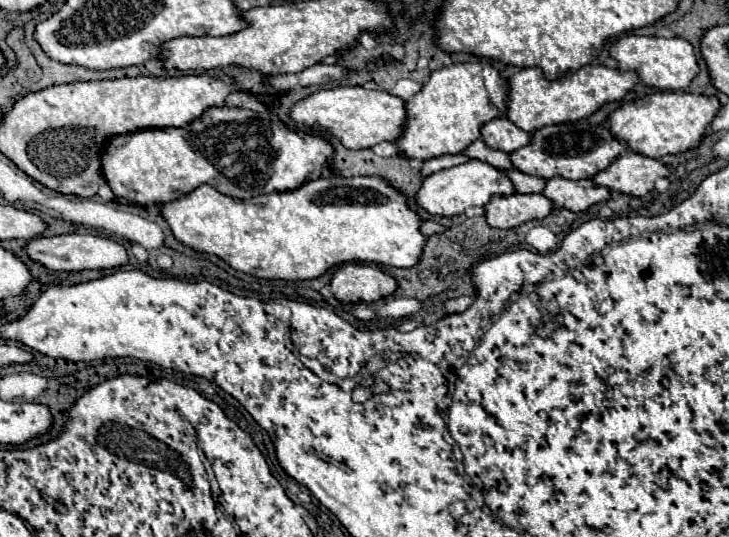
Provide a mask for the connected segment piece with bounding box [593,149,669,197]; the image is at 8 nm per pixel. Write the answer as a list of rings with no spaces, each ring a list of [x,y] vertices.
[[[627,151],[627,155],[617,157],[605,171],[597,173],[593,181],[597,185],[609,187],[611,191],[619,191],[633,197],[643,197],[653,191],[653,183],[657,177],[667,177],[669,167],[659,159]]]

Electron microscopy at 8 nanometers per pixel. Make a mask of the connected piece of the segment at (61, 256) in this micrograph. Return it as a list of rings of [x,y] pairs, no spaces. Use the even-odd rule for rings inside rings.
[[[57,235],[57,237],[37,237],[29,241],[25,247],[27,255],[45,265],[51,271],[83,271],[83,269],[111,269],[111,267],[121,267],[127,265],[127,251],[121,243],[99,237],[99,235]]]

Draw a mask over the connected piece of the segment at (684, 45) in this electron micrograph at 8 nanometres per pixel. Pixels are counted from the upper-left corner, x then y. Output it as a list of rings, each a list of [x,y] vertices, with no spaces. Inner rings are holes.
[[[623,35],[611,45],[611,57],[619,61],[619,71],[635,71],[645,85],[657,89],[685,89],[699,73],[699,61],[693,45],[687,39],[673,37],[641,37]]]

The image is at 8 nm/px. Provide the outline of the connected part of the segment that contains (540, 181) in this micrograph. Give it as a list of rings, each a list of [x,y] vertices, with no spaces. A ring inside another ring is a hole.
[[[507,171],[507,175],[511,177],[511,181],[519,193],[541,193],[547,183],[543,177],[533,177],[533,175],[527,175],[521,171]]]

